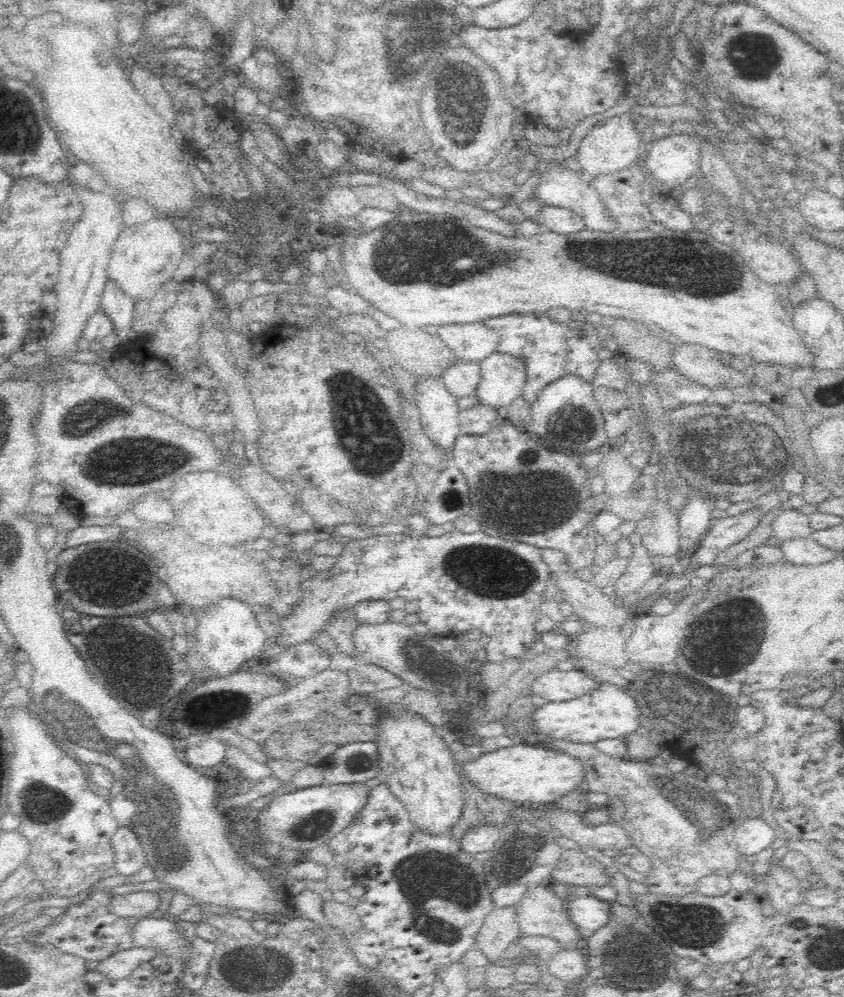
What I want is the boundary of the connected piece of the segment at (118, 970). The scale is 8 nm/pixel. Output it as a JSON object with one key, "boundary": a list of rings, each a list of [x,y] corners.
{"boundary":[[[133,945],[132,948],[118,951],[100,961],[100,966],[96,968],[100,970],[102,976],[106,975],[120,981],[120,978],[126,979],[132,975],[138,965],[147,964],[155,956],[155,950]]]}

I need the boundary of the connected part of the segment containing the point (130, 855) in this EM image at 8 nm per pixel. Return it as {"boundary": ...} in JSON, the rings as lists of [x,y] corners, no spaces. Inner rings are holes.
{"boundary":[[[119,827],[111,841],[114,848],[113,871],[122,876],[132,876],[146,865],[146,853],[140,840],[128,827]]]}

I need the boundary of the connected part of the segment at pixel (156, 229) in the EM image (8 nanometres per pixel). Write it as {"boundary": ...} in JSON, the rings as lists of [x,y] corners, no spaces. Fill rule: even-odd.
{"boundary":[[[160,216],[150,220],[146,226],[124,228],[110,256],[108,278],[112,278],[134,301],[150,298],[162,288],[166,280],[174,276],[176,268],[180,266],[184,250],[187,250],[182,242],[184,242],[182,232],[176,228],[172,217]]]}

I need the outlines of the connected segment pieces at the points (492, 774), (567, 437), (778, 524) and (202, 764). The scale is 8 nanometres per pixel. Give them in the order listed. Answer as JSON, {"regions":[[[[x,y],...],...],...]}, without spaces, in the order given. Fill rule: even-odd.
{"regions":[[[[513,745],[512,748],[484,754],[460,768],[459,773],[470,779],[480,791],[510,802],[524,804],[520,808],[536,810],[548,805],[557,805],[562,801],[562,796],[580,788],[580,784],[584,782],[585,769],[580,760],[564,752],[554,752],[538,746],[540,745]]],[[[566,375],[547,384],[538,400],[529,408],[530,421],[525,427],[527,435],[547,448],[554,448],[556,452],[574,452],[594,460],[596,454],[592,452],[600,450],[610,438],[606,434],[604,419],[593,394],[593,383],[576,375]]],[[[797,508],[782,509],[771,527],[771,535],[766,542],[776,546],[780,546],[782,541],[813,533],[807,515],[798,512]]],[[[212,734],[206,736],[200,744],[188,748],[184,761],[190,768],[197,770],[198,768],[206,768],[208,770],[208,768],[224,762],[226,752],[227,746],[223,740]]]]}

